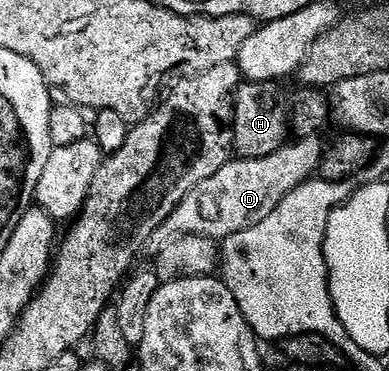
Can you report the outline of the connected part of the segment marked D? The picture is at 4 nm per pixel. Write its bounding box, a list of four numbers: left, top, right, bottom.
[150,135,325,248]

